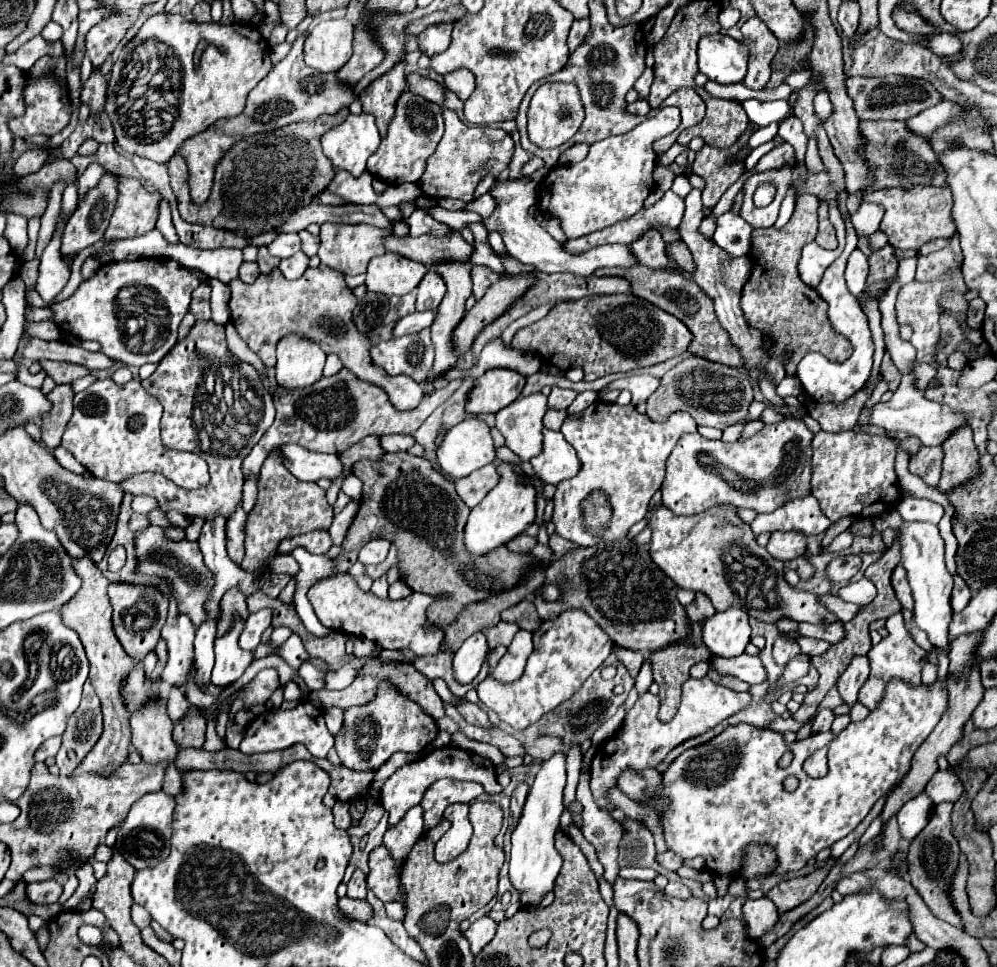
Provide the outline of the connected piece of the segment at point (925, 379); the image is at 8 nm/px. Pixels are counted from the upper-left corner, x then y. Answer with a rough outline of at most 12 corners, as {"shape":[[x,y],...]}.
{"shape":[[913,364],[913,382],[923,392],[929,388],[937,368]]}

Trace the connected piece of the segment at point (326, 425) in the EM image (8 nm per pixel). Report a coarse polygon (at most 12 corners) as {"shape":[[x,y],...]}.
{"shape":[[343,368],[275,398],[277,416],[243,462],[259,472],[283,444],[341,454],[365,436],[413,434],[463,380],[399,412]]}

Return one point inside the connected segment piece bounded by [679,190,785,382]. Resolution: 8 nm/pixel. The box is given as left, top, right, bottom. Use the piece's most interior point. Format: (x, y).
(723, 278)

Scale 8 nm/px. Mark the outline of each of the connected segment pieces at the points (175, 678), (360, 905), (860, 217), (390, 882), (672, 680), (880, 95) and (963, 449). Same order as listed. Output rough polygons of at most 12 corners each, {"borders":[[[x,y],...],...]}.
{"borders":[[[169,600],[161,630],[169,660],[161,680],[183,688],[191,678],[195,626]],[[339,900],[339,910],[349,920],[367,922],[373,914],[369,902]],[[861,202],[851,222],[859,234],[879,230],[885,208]],[[385,846],[369,854],[369,888],[401,902],[399,870]],[[701,624],[693,646],[677,644],[651,654],[659,684],[659,720],[679,708],[689,668],[707,660]],[[905,76],[847,80],[859,120],[907,120],[943,98]],[[971,428],[943,444],[939,492],[981,474]]]}

